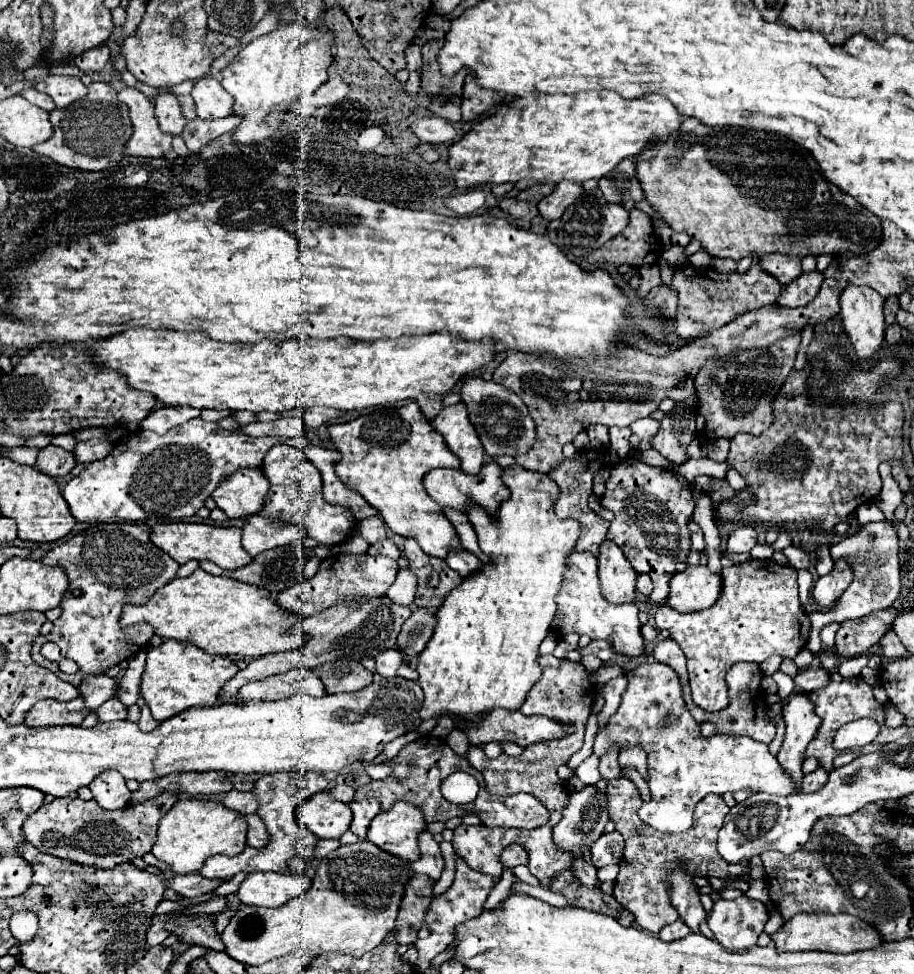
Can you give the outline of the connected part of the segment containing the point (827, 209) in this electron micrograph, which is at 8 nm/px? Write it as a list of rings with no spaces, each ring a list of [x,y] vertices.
[[[686,117],[682,121],[682,125],[678,127],[678,131],[670,133],[666,141],[652,143],[650,147],[646,147],[642,153],[636,155],[636,177],[642,185],[642,191],[648,199],[648,203],[654,207],[654,211],[658,211],[674,231],[686,231],[692,239],[698,239],[702,243],[702,247],[714,257],[730,257],[734,261],[740,261],[746,255],[762,257],[762,255],[768,255],[768,253],[774,253],[774,251],[788,253],[788,255],[798,255],[798,257],[822,255],[822,253],[842,253],[842,251],[868,253],[882,239],[880,219],[874,217],[858,201],[854,201],[848,193],[844,193],[836,185],[828,183],[824,179],[824,175],[820,173],[818,163],[814,161],[814,157],[806,149],[802,149],[800,145],[796,145],[790,139],[780,137],[780,135],[772,135],[772,133],[764,133],[764,131],[752,131],[752,129],[738,129],[738,127],[710,127],[710,125],[704,125],[698,119]]]

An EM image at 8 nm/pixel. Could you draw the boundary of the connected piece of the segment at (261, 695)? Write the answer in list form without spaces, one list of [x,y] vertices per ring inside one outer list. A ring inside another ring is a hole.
[[[294,669],[282,675],[274,675],[272,679],[248,683],[240,689],[236,703],[242,701],[278,701],[296,695],[298,691],[322,697],[326,695],[326,689],[322,687],[322,679],[318,679],[314,669]]]

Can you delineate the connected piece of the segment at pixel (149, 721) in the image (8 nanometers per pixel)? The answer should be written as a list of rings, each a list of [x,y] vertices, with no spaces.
[[[148,705],[142,707],[142,717],[140,717],[140,721],[138,721],[138,727],[140,727],[142,731],[152,731],[152,729],[158,727],[158,721],[152,719],[152,713],[150,713],[150,707],[148,707]]]

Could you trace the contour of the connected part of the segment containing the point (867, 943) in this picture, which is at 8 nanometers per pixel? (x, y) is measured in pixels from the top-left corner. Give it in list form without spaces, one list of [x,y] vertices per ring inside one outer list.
[[[798,913],[790,921],[782,925],[778,933],[772,935],[778,951],[830,951],[830,953],[854,953],[854,951],[864,951],[864,949],[874,949],[884,943],[882,935],[870,927],[866,921],[848,915],[848,913],[838,913],[838,915],[828,915],[828,913]]]

